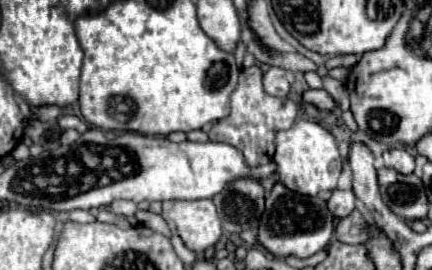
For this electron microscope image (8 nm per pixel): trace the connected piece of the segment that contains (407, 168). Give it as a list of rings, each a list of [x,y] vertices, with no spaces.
[[[405,148],[387,150],[383,154],[383,160],[385,160],[387,168],[393,168],[393,170],[397,170],[401,174],[413,174],[413,170],[415,170],[415,160]]]

